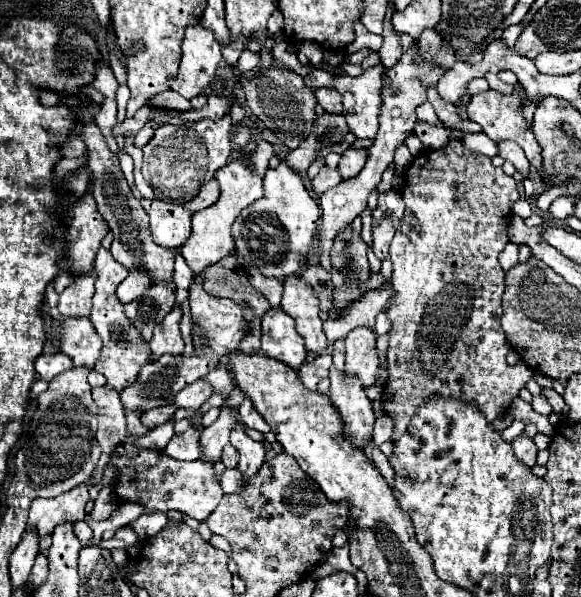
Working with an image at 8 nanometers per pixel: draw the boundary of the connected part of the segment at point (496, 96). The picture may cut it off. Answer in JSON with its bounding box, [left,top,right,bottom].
[466,91,542,175]

